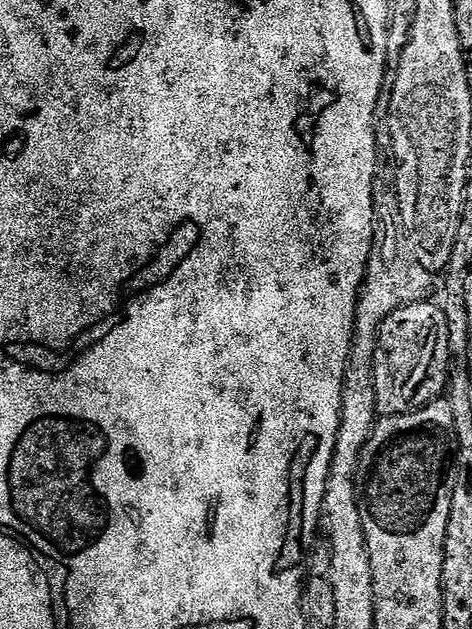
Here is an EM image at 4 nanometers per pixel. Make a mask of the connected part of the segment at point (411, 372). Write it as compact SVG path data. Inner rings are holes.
M430 302L408 304L390 312L377 332L377 345L373 351L373 386L378 417L402 416L425 408L434 400L442 399L449 387L449 331L444 307Z

